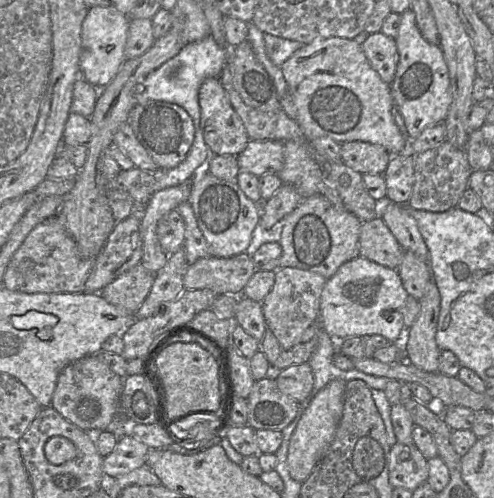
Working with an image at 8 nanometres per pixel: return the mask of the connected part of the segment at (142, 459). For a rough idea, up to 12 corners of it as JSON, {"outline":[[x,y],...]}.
{"outline":[[131,435],[118,438],[103,458],[117,478],[146,463],[150,448]]}

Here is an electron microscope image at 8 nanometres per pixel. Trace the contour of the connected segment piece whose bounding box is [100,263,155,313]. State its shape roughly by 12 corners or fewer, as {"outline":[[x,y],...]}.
{"outline":[[141,263],[100,292],[110,304],[135,313],[155,274]]}

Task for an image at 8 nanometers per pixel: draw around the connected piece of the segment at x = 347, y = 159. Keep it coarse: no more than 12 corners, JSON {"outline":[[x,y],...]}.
{"outline":[[348,141],[343,163],[362,175],[383,175],[391,156],[383,146]]}

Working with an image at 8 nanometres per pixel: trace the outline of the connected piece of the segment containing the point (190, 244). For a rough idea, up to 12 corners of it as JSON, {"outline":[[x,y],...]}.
{"outline":[[189,201],[177,208],[185,223],[183,250],[187,264],[209,256]]}

